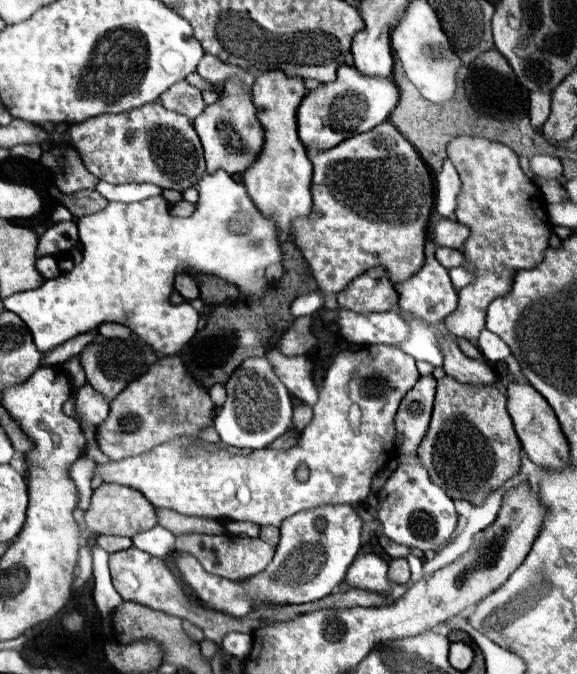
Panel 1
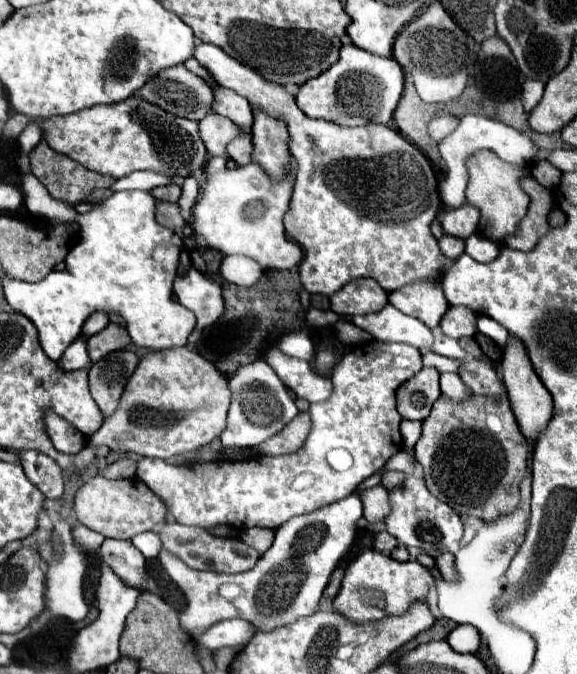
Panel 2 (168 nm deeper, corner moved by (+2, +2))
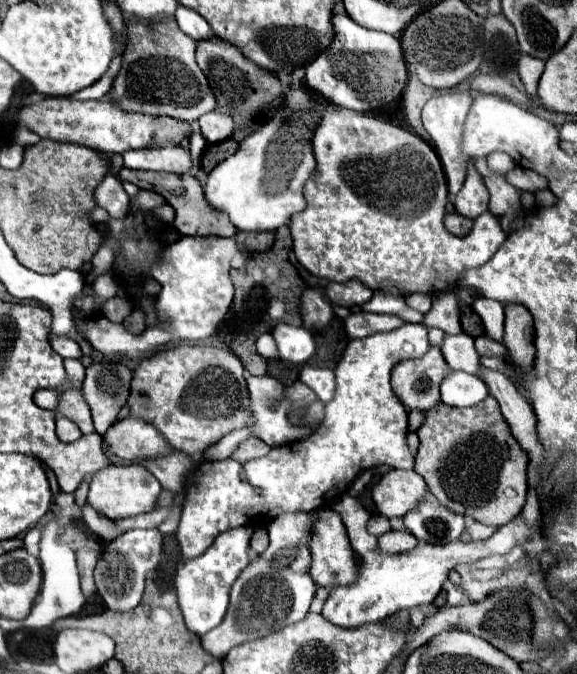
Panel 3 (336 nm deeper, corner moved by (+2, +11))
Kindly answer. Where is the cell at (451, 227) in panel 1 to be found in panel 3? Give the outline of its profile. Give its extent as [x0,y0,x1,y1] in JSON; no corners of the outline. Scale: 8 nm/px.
[454,161,490,219]

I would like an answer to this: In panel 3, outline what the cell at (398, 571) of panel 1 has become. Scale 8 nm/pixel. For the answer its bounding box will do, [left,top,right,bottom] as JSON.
[380,531,418,553]

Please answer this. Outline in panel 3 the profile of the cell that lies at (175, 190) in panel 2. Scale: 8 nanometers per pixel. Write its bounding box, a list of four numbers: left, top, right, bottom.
[120,169,236,237]

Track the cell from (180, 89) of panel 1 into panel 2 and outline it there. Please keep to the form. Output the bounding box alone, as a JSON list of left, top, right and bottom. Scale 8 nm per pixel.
[134,66,214,122]

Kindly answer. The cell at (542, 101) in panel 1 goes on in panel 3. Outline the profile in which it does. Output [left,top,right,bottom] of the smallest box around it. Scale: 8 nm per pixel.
[518,55,544,97]

